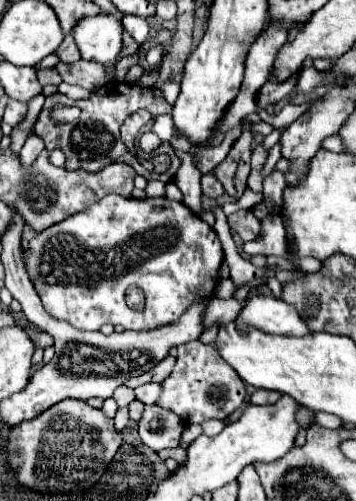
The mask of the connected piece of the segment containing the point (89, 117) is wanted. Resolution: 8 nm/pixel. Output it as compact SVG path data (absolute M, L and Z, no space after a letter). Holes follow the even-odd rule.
M118 81L96 89L88 99L82 99L82 101L72 101L62 93L54 93L54 95L46 97L46 103L44 103L42 111L40 111L40 117L38 117L36 125L34 125L34 133L44 139L48 151L52 151L52 149L62 149L64 151L68 171L74 171L74 169L100 171L102 167L106 167L110 163L122 161L122 163L128 163L130 167L134 167L138 175L144 175L146 179L162 179L166 183L166 181L172 181L172 177L174 177L181 165L180 159L173 150L160 152L169 155L171 165L165 173L156 175L156 173L144 169L140 165L138 157L126 149L126 145L120 139L120 125L124 123L124 119L128 115L136 113L138 109L148 109L152 115L158 115L158 113L164 113L164 109L168 111L168 107L170 105L168 105L168 101L164 99L164 95L162 95L162 91L158 87L154 87L154 89L138 89L138 87L130 85L130 83L118 83ZM58 103L62 103L62 105L72 105L74 103L76 107L80 107L82 109L80 119L76 123L60 123L60 125L54 123L50 119L50 109L54 105L58 105Z

